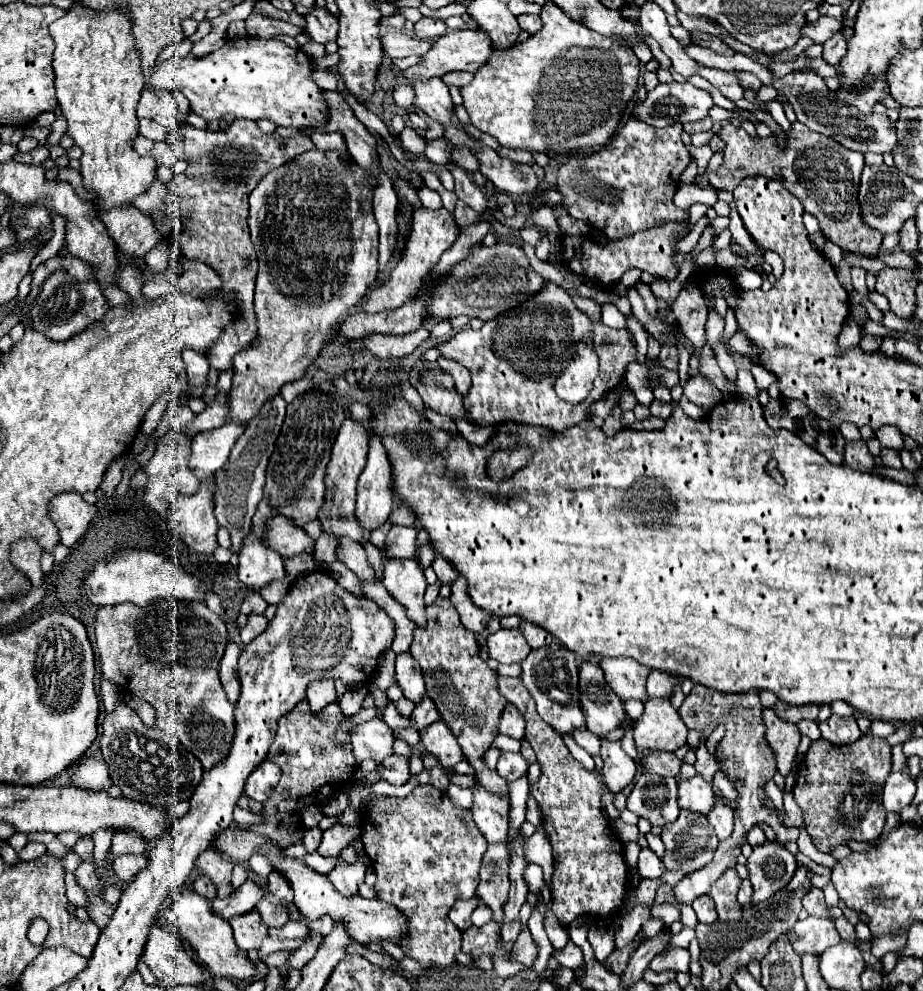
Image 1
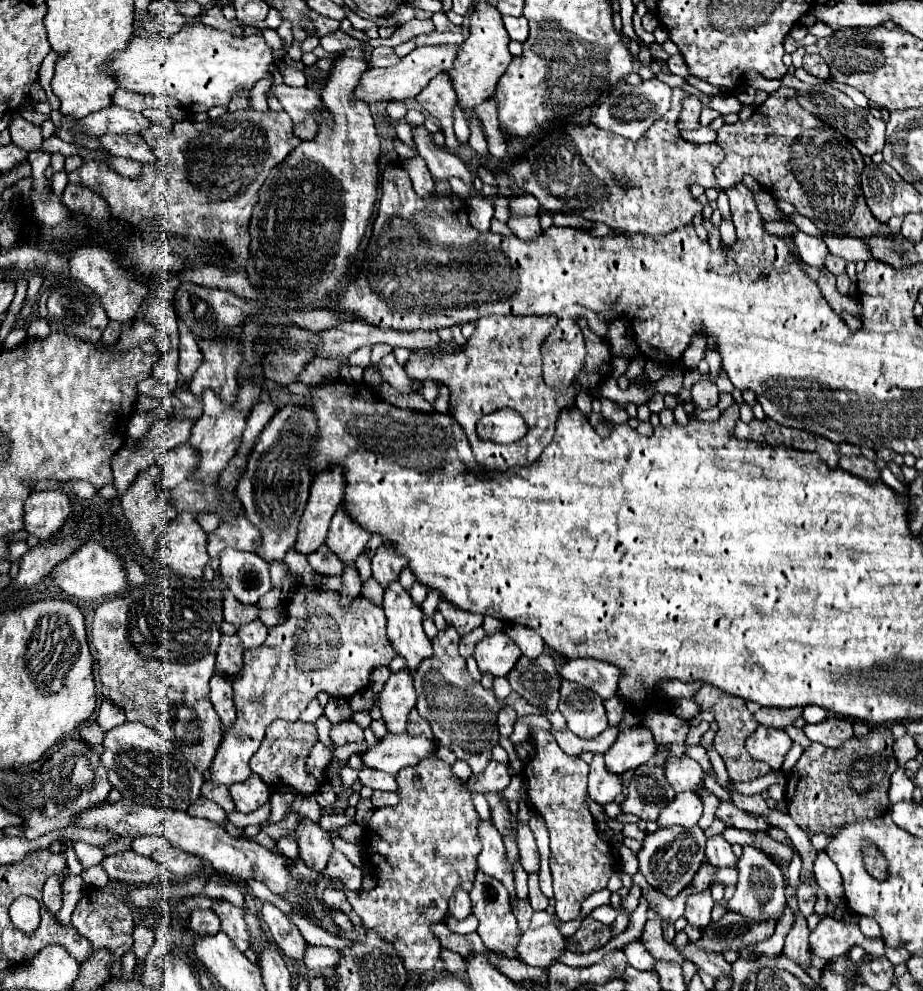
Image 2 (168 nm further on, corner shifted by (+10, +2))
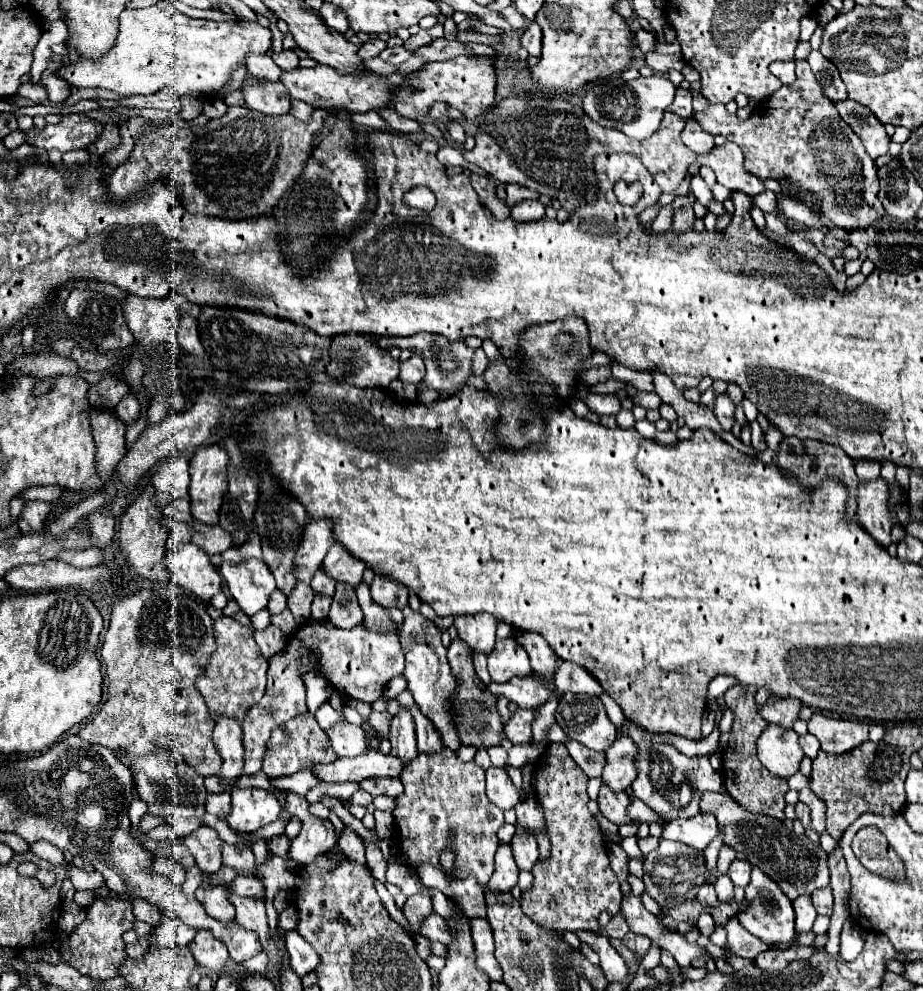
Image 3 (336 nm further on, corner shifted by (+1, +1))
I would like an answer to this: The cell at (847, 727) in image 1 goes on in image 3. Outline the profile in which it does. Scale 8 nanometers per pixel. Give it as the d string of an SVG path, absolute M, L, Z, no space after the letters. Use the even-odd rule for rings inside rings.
M814 713L808 719L808 733L820 741L822 751L842 755L868 741L868 723L860 719L836 719L826 717L824 713Z

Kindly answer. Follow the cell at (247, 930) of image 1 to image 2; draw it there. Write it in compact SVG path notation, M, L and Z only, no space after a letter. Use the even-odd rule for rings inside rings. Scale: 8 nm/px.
M221 902L215 906L215 912L221 918L221 930L229 934L233 940L247 940L249 938L249 928L245 928L245 912L241 908L233 906L231 902Z

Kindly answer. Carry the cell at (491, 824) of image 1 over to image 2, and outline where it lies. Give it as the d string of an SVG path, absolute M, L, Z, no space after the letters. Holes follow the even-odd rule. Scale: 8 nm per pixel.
M479 820L479 840L481 840L481 846L483 846L483 848L481 848L481 854L479 854L479 856L477 856L477 862L479 862L479 868L481 868L481 870L483 870L483 872L485 872L485 874L489 874L489 876L493 876L493 878L497 878L497 880L501 880L501 882L503 882L503 884L505 884L505 887L506 887L506 888L507 888L507 890L508 890L508 891L509 891L509 894L510 894L510 895L512 895L512 894L513 894L513 903L510 903L510 906L511 906L511 907L513 907L513 904L514 904L514 902L515 902L515 899L516 899L516 892L515 892L515 886L514 886L514 874L513 874L513 870L511 870L511 868L509 868L509 864L507 864L507 862L505 862L505 856L503 856L503 854L505 854L505 846L503 846L503 840L501 840L501 834L499 834L499 832L497 832L497 828L493 828L493 822L489 822L489 820Z

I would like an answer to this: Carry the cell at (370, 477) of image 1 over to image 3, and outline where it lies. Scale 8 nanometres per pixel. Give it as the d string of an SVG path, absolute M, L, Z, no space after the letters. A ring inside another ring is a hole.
M334 543L322 563L322 569L326 569L326 573L330 573L330 577L334 577L334 581L356 587L362 581L362 573L366 569L366 565L362 565L362 561L356 561L354 557L350 557L350 553L346 553L346 549L342 549L342 545Z

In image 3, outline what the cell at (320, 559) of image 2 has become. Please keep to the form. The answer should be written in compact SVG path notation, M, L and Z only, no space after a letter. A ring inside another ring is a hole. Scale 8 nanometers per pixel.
M318 569L318 573L314 573L312 581L310 581L310 587L314 589L314 593L318 595L326 595L326 597L332 597L334 595L334 579L330 579L322 569Z

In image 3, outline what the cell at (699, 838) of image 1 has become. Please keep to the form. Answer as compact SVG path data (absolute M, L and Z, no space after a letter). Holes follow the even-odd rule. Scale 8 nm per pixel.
M660 839L660 847L644 859L644 885L646 893L662 907L674 907L684 901L692 901L698 895L700 885L706 881L706 863L704 855L696 849L690 849L684 843L678 841L666 841ZM688 895L688 899L686 899Z

